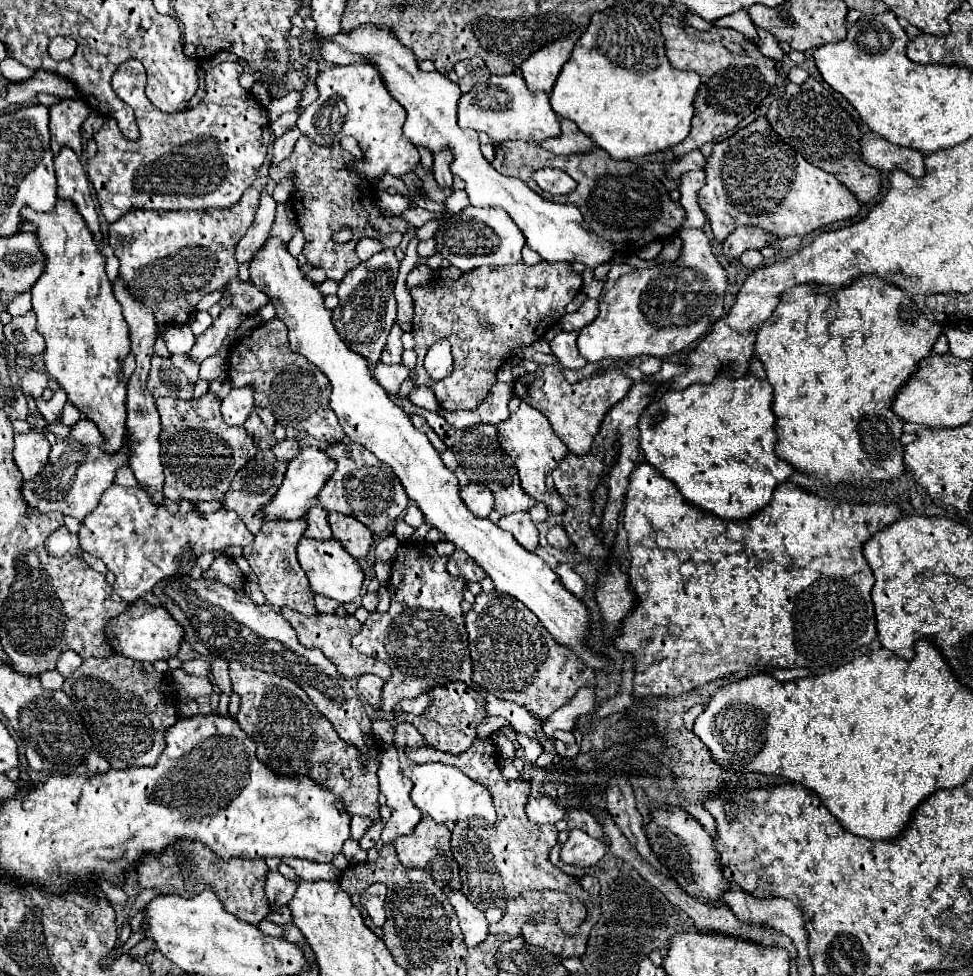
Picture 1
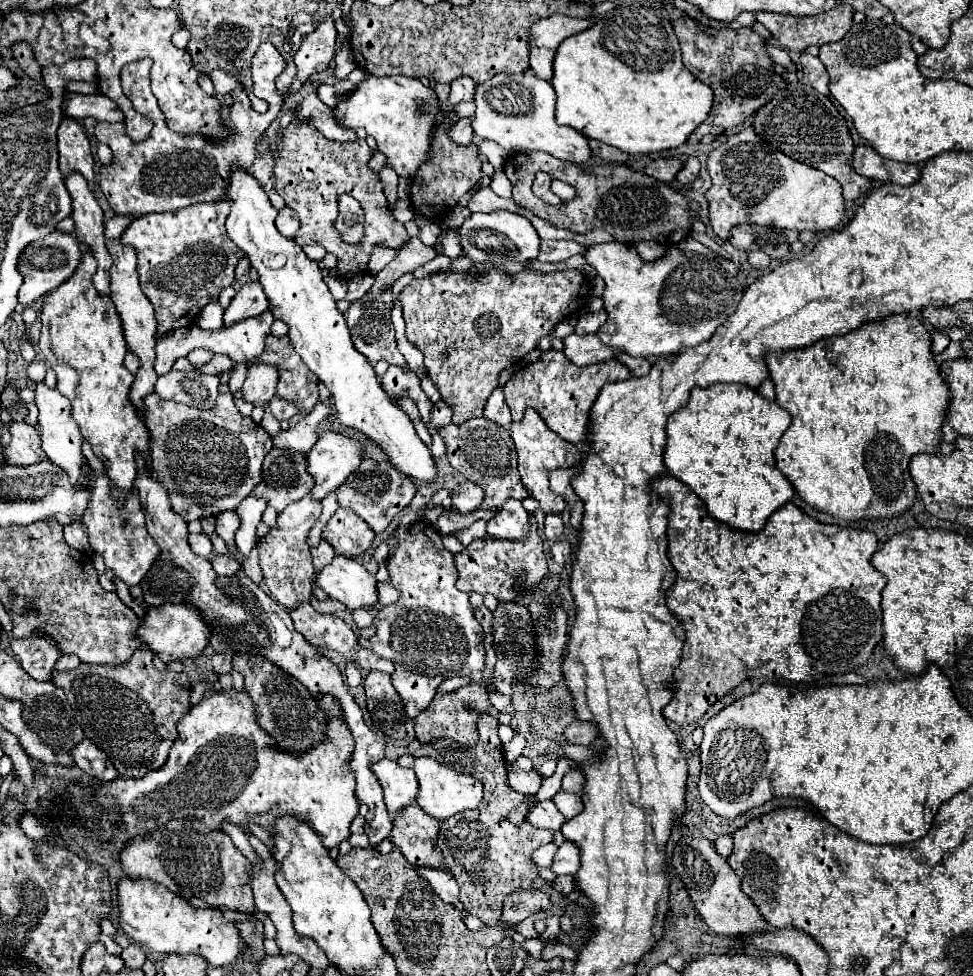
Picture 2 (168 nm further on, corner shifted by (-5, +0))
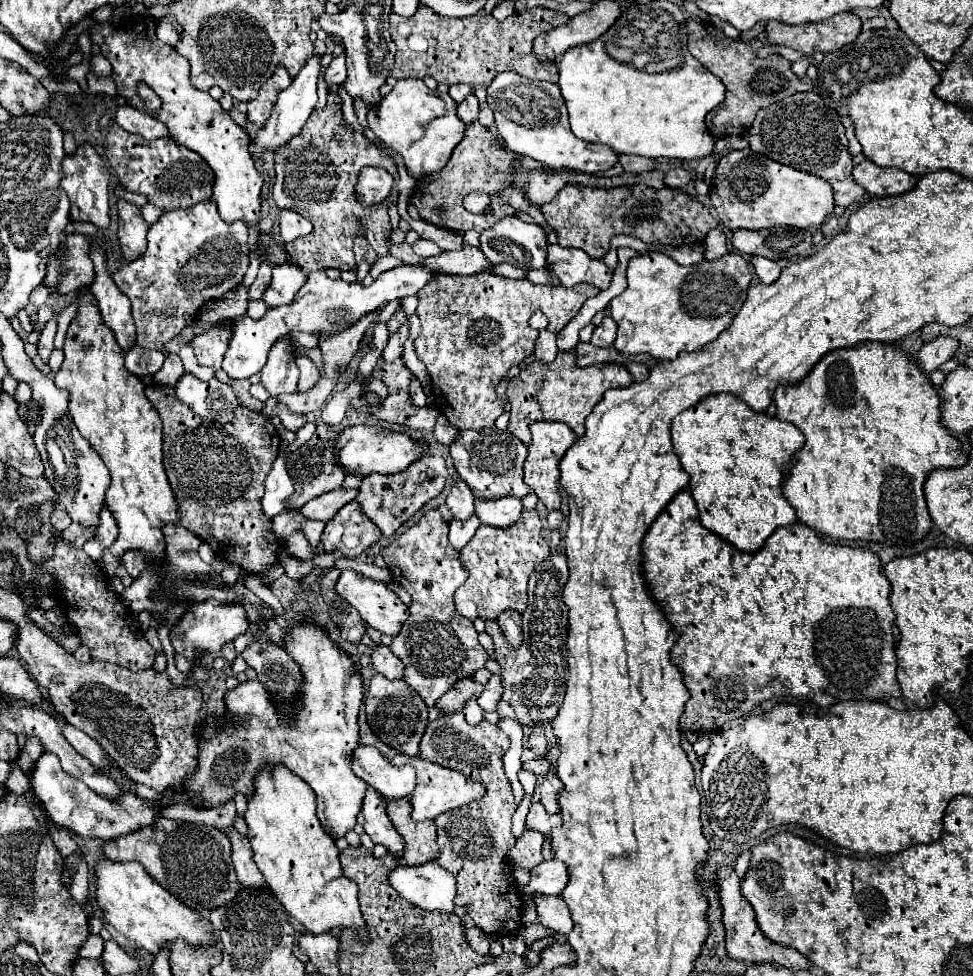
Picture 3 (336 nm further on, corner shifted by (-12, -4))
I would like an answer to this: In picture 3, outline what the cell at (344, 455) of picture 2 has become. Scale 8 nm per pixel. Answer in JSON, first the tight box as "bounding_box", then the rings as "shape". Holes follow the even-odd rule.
{"bounding_box":[338,425,428,477],"shape":[[[354,425],[340,433],[338,439],[338,463],[344,467],[346,473],[356,473],[360,469],[360,475],[366,477],[370,473],[398,473],[406,471],[410,463],[422,459],[428,451],[428,445],[424,441],[416,441],[408,437],[406,433],[386,431],[382,427],[368,427],[368,425]]]}

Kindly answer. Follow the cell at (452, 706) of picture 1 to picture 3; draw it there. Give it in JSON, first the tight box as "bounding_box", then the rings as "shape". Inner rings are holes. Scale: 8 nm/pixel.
{"bounding_box":[436,677,482,713],"shape":[[[466,677],[466,679],[460,679],[452,689],[448,689],[436,703],[436,707],[440,707],[444,713],[456,713],[456,711],[462,711],[464,703],[470,699],[470,697],[480,697],[482,693],[482,685],[476,683],[472,677]]]}

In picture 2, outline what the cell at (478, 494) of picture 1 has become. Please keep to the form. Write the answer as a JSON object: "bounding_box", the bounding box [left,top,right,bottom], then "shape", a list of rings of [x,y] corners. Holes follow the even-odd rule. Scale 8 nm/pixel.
{"bounding_box":[453,481,483,515],"shape":[[[461,481],[453,491],[453,507],[461,515],[469,515],[483,503],[483,489],[471,481]]]}

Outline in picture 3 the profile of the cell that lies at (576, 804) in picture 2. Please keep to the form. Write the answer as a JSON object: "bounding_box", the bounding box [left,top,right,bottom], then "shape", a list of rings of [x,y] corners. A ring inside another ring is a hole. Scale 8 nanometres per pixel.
{"bounding_box":[540,775,560,813],"shape":[[[546,775],[544,781],[540,783],[540,803],[548,813],[558,813],[558,799],[556,793],[560,789],[560,781],[556,779],[556,775]]]}

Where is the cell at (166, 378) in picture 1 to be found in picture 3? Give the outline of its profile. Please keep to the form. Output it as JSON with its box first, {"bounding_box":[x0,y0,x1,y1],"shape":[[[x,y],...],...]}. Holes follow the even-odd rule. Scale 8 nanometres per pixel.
{"bounding_box":[176,375,240,423],"shape":[[[184,375],[176,383],[176,395],[196,415],[220,423],[228,423],[240,405],[232,387],[214,377],[210,381],[202,381],[194,375]]]}

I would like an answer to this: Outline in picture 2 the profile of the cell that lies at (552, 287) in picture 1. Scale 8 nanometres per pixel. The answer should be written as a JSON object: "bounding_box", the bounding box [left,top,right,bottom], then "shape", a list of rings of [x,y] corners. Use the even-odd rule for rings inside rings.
{"bounding_box":[401,269,589,425],"shape":[[[577,269],[537,273],[505,273],[505,271],[487,271],[485,275],[473,279],[467,271],[437,271],[423,279],[413,279],[401,291],[403,317],[407,325],[407,341],[413,343],[425,355],[425,369],[433,383],[439,387],[443,401],[453,409],[453,423],[461,425],[467,419],[481,417],[483,407],[491,391],[497,387],[499,373],[505,367],[521,361],[539,341],[551,333],[551,329],[579,309],[589,297],[587,277]]]}

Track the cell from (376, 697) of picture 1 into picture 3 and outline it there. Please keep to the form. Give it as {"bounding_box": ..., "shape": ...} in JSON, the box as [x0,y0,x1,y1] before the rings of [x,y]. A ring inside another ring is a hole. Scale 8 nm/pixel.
{"bounding_box":[364,675,428,755],"shape":[[[384,675],[372,677],[364,697],[364,709],[370,729],[382,743],[404,755],[418,755],[418,745],[428,723],[428,707],[406,681],[390,681]]]}

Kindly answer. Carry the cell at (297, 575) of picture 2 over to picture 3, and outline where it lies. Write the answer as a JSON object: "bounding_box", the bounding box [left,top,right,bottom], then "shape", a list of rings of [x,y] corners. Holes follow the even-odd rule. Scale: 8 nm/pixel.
{"bounding_box":[300,487,358,521],"shape":[[[336,487],[334,491],[328,491],[326,495],[318,497],[318,499],[310,499],[310,503],[306,503],[300,511],[306,519],[318,519],[318,521],[330,521],[338,509],[342,509],[346,503],[354,501],[358,495],[358,489],[344,489],[344,487]]]}

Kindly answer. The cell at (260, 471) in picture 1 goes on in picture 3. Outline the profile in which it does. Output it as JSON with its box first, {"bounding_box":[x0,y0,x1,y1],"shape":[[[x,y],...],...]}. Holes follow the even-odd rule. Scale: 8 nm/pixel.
{"bounding_box":[286,423,346,509],"shape":[[[318,423],[316,433],[306,443],[306,449],[298,449],[294,455],[288,457],[288,471],[294,471],[294,495],[286,501],[288,509],[300,509],[308,499],[324,495],[342,485],[346,471],[338,467],[334,459],[334,443],[338,441],[338,431],[334,431],[326,423]]]}

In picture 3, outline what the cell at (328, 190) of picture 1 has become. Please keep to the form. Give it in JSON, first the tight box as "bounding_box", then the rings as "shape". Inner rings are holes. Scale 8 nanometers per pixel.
{"bounding_box":[272,85,398,271],"shape":[[[330,85],[326,107],[314,109],[302,131],[296,137],[292,137],[282,149],[276,151],[276,179],[272,185],[272,197],[276,205],[280,209],[296,211],[302,217],[308,215],[308,219],[314,225],[310,235],[286,243],[288,257],[294,263],[298,263],[304,271],[318,271],[328,267],[340,271],[356,271],[352,241],[360,233],[368,237],[368,243],[380,257],[388,255],[388,207],[392,203],[398,203],[396,189],[384,203],[376,205],[374,209],[366,209],[356,201],[354,185],[362,167],[382,167],[394,177],[394,181],[398,181],[398,171],[394,161],[388,155],[384,155],[372,141],[344,125],[340,109],[342,97],[338,95],[338,89],[340,85]]]}

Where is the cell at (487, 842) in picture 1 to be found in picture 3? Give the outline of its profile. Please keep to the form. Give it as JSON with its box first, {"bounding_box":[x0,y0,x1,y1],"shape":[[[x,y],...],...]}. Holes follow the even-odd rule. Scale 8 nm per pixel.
{"bounding_box":[420,713,520,933],"shape":[[[442,713],[430,721],[420,741],[420,757],[440,763],[464,773],[470,779],[480,781],[486,787],[482,799],[474,799],[458,811],[446,811],[434,819],[438,829],[438,863],[456,877],[454,905],[468,907],[468,915],[484,933],[514,933],[520,929],[520,907],[516,881],[510,875],[506,855],[514,845],[510,831],[514,815],[514,795],[510,781],[504,773],[502,757],[510,747],[510,737],[494,723],[482,719],[478,725],[468,725],[464,713]]]}

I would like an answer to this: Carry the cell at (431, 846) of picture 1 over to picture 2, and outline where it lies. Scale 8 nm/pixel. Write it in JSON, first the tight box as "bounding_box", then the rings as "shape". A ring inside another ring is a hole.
{"bounding_box":[391,803,445,871],"shape":[[[413,803],[393,819],[391,841],[409,863],[417,867],[441,867],[445,871],[443,853],[437,845],[439,827],[441,821],[423,813],[423,809]]]}

